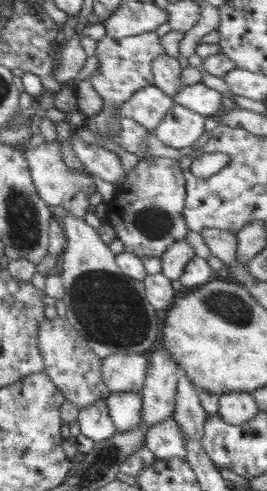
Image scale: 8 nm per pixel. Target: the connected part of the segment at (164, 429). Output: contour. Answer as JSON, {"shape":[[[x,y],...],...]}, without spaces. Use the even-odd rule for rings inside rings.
{"shape":[[[172,416],[169,420],[149,428],[147,446],[159,460],[183,458],[187,460],[189,443],[182,434],[181,425]]]}

